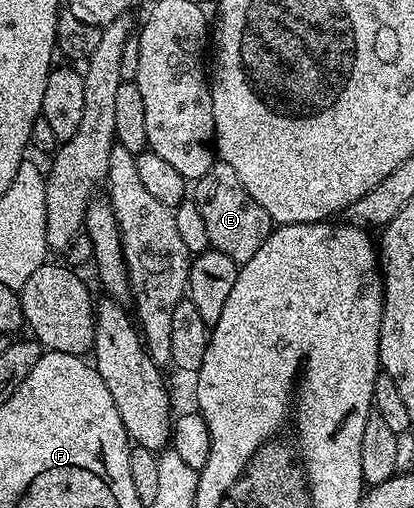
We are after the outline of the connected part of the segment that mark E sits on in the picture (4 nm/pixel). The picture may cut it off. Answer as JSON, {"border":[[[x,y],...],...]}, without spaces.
{"border":[[[216,160],[210,171],[206,171],[206,175],[195,182],[194,193],[195,189],[194,200],[198,211],[202,213],[203,222],[206,223],[211,248],[222,251],[222,255],[230,255],[230,259],[237,263],[249,261],[254,251],[262,247],[262,243],[273,231],[274,223],[270,215],[262,211],[250,191],[242,187],[242,179],[238,179],[234,167],[230,167],[230,163],[225,161]]]}

